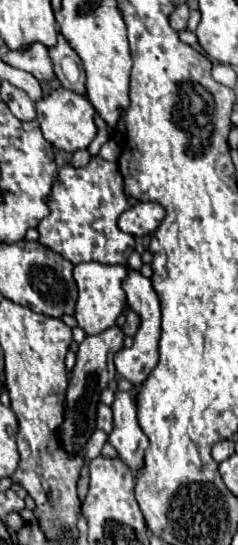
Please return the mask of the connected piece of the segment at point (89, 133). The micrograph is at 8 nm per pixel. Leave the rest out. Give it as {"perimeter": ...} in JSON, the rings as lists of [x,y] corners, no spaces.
{"perimeter":[[[59,86],[55,90],[51,90],[47,96],[43,96],[41,100],[35,102],[37,108],[37,120],[41,124],[43,136],[61,150],[67,152],[75,152],[81,148],[87,148],[87,144],[95,138],[97,134],[97,126],[95,126],[95,108],[91,106],[91,102],[83,96],[77,94],[65,86]]]}

